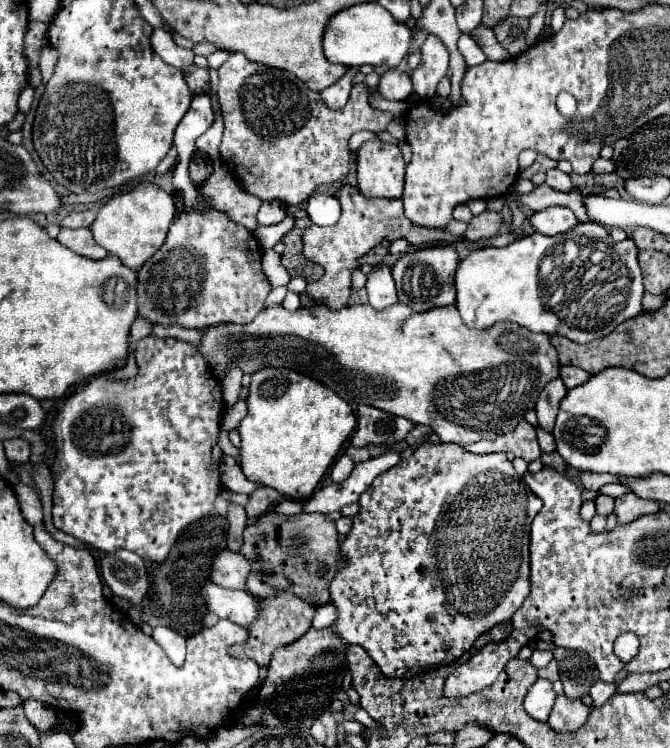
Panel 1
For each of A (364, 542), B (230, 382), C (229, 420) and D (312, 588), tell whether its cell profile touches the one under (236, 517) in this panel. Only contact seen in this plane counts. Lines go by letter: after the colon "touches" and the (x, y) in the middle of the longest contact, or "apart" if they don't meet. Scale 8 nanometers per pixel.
A: apart
B: apart
C: apart
D: touches (241, 538)

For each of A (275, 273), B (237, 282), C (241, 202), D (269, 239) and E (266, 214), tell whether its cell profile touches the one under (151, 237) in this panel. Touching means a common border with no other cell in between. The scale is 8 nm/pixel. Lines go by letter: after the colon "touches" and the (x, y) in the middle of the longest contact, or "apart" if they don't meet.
A: apart
B: touches (163, 242)
C: apart
D: apart
E: apart

